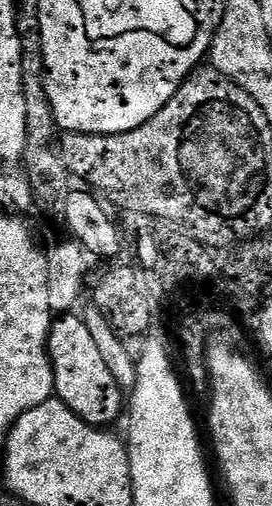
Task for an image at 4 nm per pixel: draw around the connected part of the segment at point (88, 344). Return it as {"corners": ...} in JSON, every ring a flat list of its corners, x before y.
{"corners":[[67,312,59,317,54,319,49,343,49,353,55,367,55,394,60,402,64,402,74,414,91,426,110,427,110,422,117,421,122,410,124,413,124,387,110,370,101,350,97,348,84,319,75,312]]}

